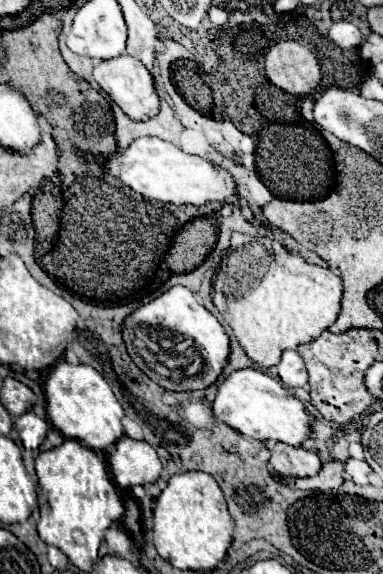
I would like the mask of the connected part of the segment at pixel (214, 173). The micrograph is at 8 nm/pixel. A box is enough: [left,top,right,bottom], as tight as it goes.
[104,138,264,224]

